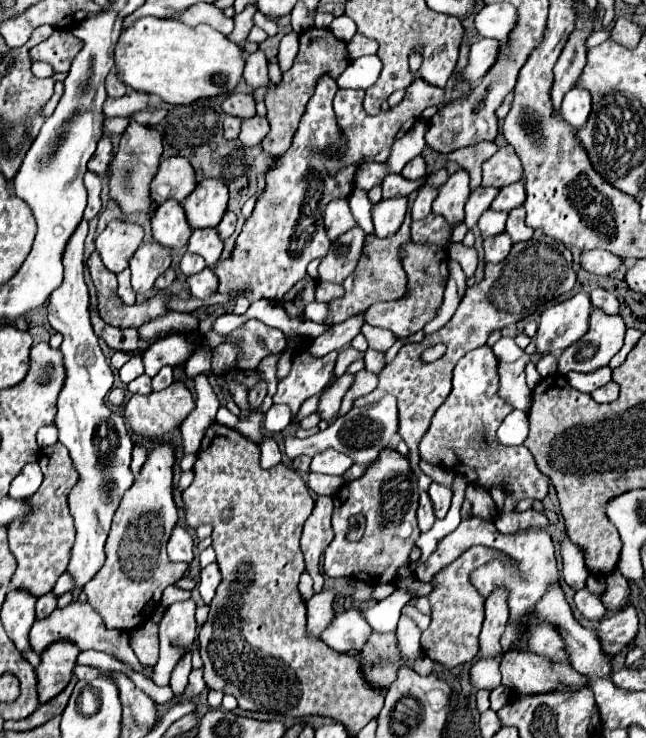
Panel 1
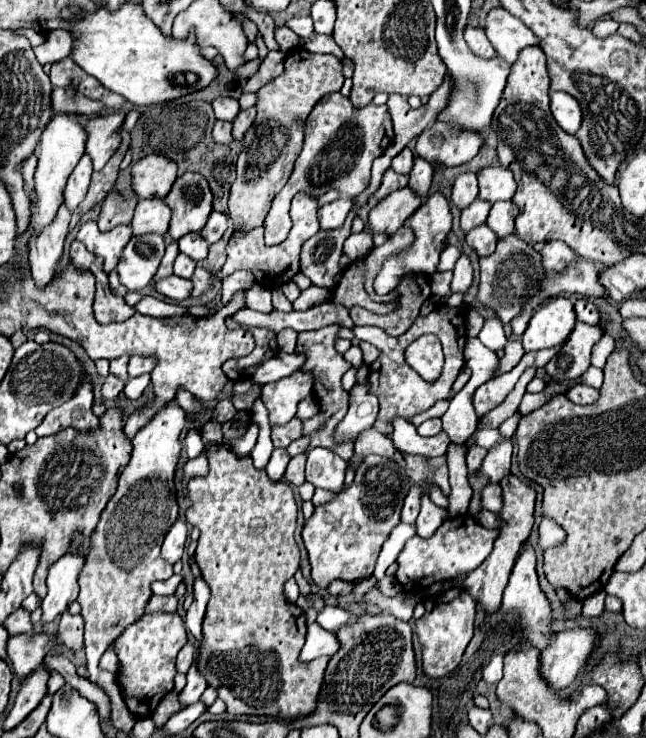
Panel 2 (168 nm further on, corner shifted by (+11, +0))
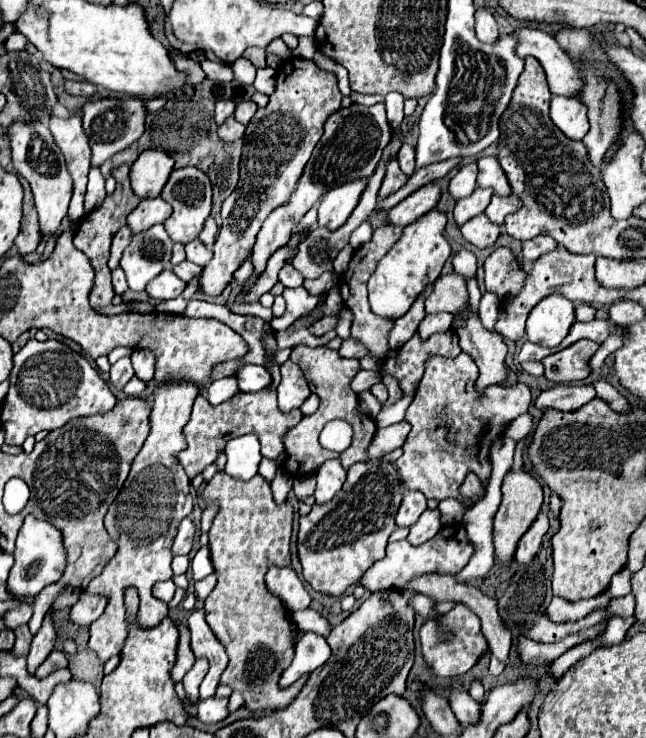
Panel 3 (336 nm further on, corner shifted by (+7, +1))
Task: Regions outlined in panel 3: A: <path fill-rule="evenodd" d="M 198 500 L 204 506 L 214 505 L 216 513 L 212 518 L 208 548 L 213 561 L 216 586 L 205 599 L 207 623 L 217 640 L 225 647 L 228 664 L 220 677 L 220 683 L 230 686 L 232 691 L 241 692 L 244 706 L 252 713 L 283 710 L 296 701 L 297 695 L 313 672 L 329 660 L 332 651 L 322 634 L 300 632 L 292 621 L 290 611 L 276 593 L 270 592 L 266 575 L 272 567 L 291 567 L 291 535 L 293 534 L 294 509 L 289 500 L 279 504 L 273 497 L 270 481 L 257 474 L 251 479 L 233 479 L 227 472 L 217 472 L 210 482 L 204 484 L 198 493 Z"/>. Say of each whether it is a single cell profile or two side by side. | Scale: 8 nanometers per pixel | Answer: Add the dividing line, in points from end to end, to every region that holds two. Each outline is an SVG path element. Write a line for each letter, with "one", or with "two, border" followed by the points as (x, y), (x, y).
A: two, border (298, 637), (292, 660), (278, 683), (289, 685), (305, 673), (309, 674)

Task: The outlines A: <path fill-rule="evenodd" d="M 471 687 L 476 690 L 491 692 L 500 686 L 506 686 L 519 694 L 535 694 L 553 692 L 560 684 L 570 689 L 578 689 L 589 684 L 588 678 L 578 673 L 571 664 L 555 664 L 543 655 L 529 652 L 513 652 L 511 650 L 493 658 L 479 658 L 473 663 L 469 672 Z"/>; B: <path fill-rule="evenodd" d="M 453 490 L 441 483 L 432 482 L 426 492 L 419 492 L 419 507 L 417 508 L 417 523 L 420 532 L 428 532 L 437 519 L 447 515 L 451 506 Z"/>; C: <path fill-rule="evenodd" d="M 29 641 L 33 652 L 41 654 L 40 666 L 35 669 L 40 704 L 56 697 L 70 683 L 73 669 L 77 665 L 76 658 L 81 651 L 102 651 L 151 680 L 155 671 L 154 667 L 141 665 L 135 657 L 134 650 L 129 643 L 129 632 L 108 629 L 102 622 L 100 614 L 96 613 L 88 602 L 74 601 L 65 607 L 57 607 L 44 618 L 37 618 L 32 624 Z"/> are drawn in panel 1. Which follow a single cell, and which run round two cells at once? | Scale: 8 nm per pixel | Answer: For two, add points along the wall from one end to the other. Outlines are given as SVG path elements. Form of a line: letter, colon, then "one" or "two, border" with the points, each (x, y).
A: two, border (501, 655), (499, 669), (500, 681), (503, 685)
B: two, border (427, 491), (434, 515), (437, 518)
C: two, border (81, 650), (70, 640), (59, 639), (52, 642), (40, 653)

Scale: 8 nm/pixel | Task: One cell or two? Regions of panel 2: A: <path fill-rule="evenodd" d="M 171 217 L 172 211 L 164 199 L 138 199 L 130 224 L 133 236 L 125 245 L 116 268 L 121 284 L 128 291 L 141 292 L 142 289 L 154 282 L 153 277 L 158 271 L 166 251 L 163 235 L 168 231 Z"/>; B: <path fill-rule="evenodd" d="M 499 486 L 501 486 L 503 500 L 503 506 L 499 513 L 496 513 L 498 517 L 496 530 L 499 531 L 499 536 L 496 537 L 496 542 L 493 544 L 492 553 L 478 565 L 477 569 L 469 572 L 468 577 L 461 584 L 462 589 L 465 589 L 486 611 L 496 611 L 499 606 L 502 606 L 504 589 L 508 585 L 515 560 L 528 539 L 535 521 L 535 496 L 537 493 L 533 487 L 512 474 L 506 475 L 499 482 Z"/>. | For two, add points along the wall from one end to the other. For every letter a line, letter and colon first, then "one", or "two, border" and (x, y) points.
A: two, border (162, 235), (156, 232), (148, 232), (133, 236)
B: one

